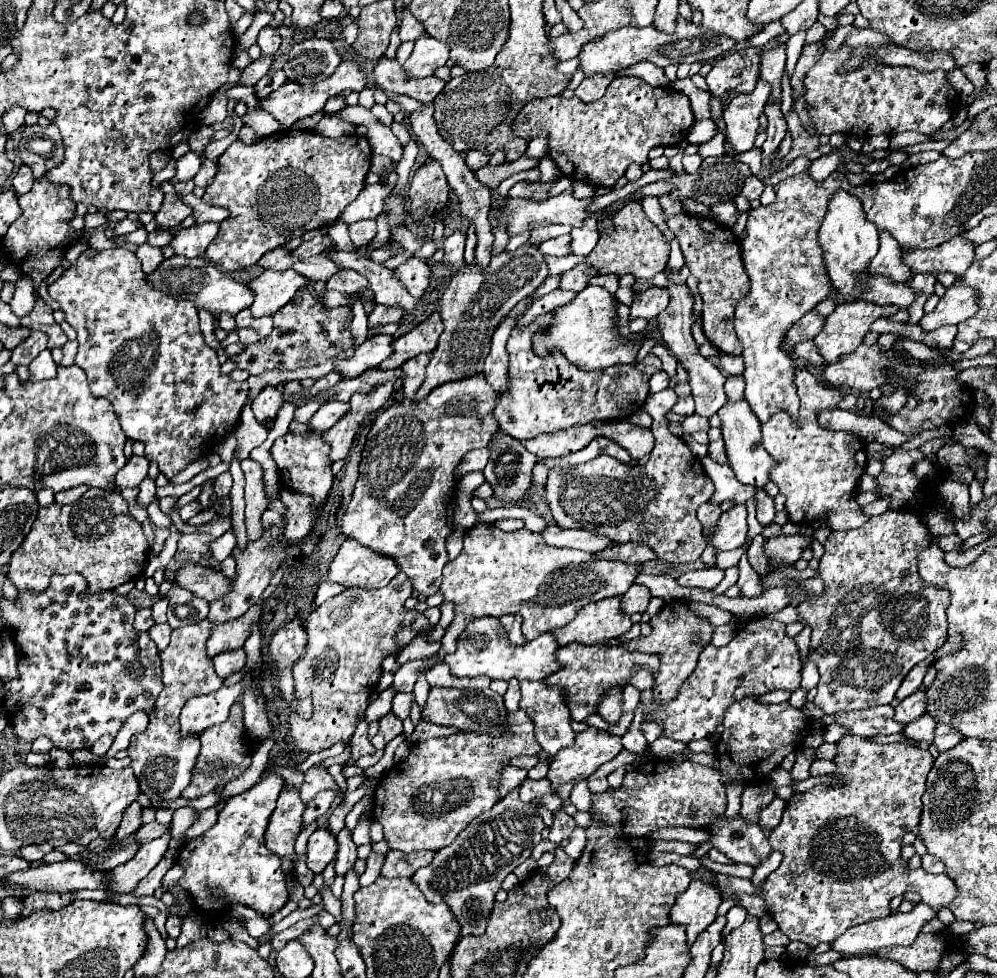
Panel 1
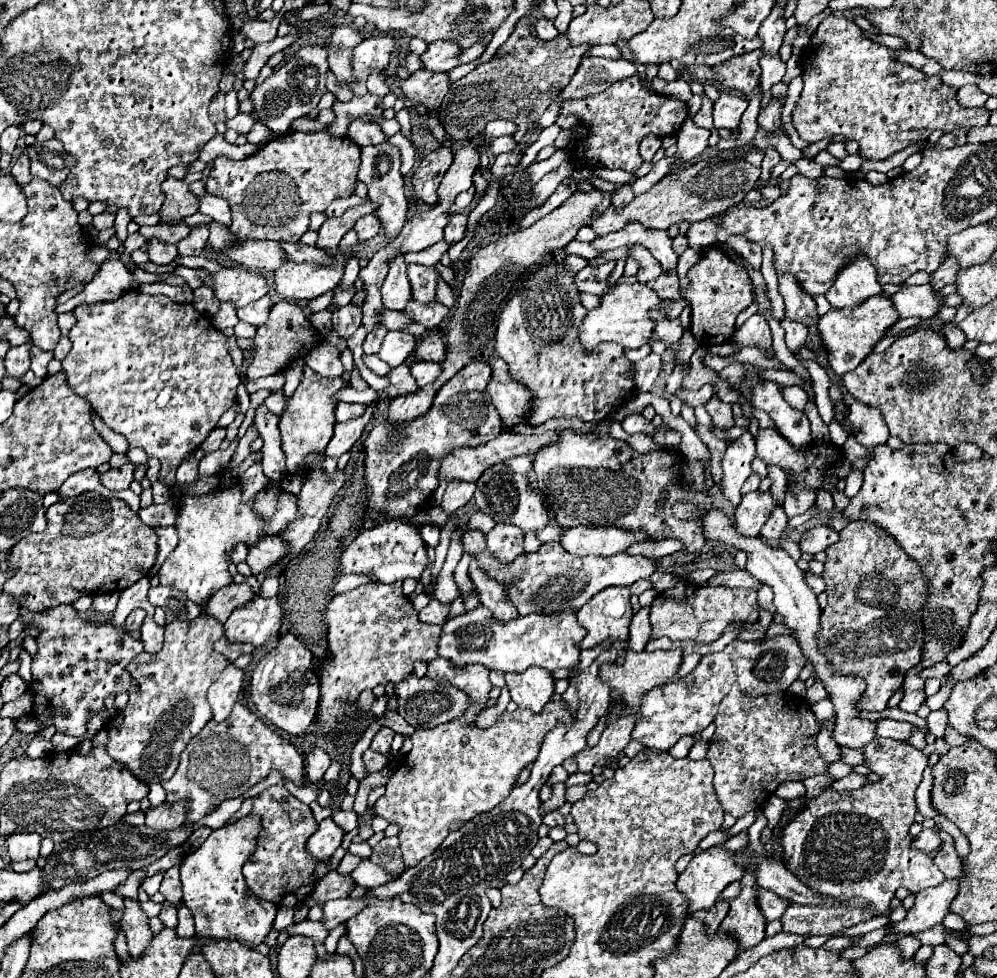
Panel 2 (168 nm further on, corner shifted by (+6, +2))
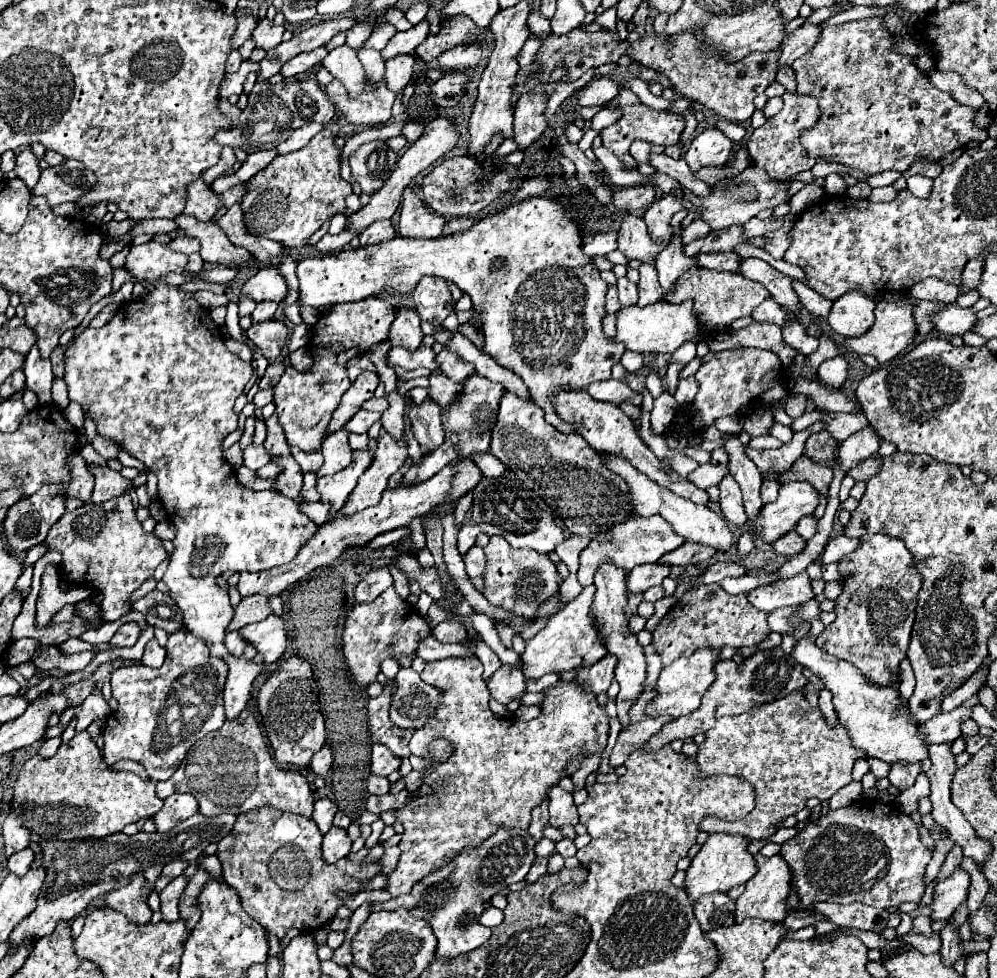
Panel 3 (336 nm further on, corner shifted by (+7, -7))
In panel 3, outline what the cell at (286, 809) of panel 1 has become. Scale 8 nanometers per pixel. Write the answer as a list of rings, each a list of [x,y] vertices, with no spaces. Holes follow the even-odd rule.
[[[262,807],[254,809],[252,813],[242,813],[238,815],[238,821],[220,843],[218,843],[218,859],[222,863],[222,873],[224,881],[238,893],[240,903],[244,911],[256,919],[266,931],[272,931],[278,939],[286,935],[288,929],[296,927],[302,933],[316,931],[324,927],[338,911],[344,901],[336,895],[338,891],[356,895],[364,889],[366,883],[370,883],[378,873],[380,873],[380,861],[350,861],[346,857],[346,863],[332,863],[328,865],[322,859],[322,839],[324,835],[316,827],[312,819],[306,819],[302,815],[294,813],[284,813],[272,807]]]

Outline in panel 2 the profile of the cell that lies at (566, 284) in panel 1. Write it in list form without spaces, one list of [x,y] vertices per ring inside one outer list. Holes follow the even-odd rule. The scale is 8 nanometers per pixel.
[[[605,262],[601,266],[585,266],[575,274],[575,286],[579,292],[589,292],[589,294],[603,294],[603,290],[609,288],[607,276],[615,268],[615,262]]]

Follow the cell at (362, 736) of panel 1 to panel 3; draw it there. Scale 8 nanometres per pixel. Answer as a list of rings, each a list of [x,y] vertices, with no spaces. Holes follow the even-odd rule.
[[[370,775],[366,781],[366,787],[372,795],[386,795],[392,787],[392,783],[386,777],[378,777],[378,775]]]

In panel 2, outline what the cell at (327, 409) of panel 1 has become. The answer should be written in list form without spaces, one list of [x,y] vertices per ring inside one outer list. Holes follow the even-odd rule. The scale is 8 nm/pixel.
[[[337,402],[337,406],[335,406],[335,418],[337,418],[337,422],[345,422],[345,420],[349,420],[349,418],[357,418],[357,416],[361,416],[363,410],[365,410],[363,404]]]

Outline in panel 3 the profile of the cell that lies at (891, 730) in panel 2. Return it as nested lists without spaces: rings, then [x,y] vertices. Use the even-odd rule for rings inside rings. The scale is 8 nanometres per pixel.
[[[978,695],[970,697],[966,703],[962,703],[958,709],[950,711],[950,713],[938,713],[936,717],[932,717],[930,721],[926,721],[920,727],[920,733],[926,735],[926,743],[946,743],[946,741],[954,741],[958,739],[960,733],[960,725],[972,717],[972,707],[980,705]]]

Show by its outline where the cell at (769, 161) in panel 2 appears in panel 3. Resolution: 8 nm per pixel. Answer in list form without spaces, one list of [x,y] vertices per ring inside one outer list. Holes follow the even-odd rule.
[[[786,91],[782,99],[784,99],[784,109],[778,115],[766,119],[766,123],[754,129],[754,133],[748,139],[748,152],[754,165],[762,167],[772,179],[788,179],[816,165],[816,161],[806,154],[801,145],[800,136],[806,129],[812,129],[818,123],[820,117],[818,103],[814,101],[814,97],[790,91]]]

